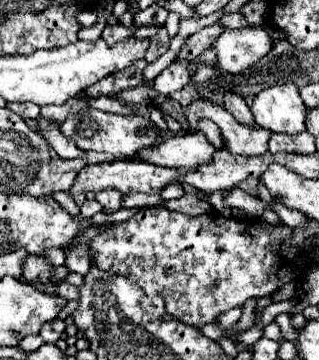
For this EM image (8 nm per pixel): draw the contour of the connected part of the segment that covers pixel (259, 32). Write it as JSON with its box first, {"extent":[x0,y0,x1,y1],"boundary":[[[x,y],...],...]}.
{"extent":[210,25,272,73],"boundary":[[[250,25],[244,29],[224,29],[224,33],[210,45],[216,53],[216,67],[228,73],[240,73],[254,65],[272,47],[270,35],[262,25]]]}

